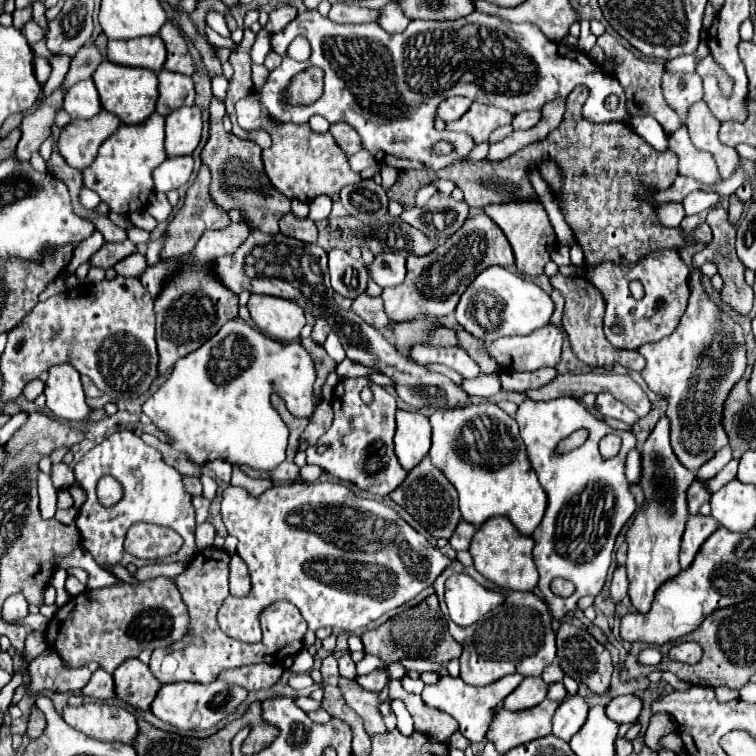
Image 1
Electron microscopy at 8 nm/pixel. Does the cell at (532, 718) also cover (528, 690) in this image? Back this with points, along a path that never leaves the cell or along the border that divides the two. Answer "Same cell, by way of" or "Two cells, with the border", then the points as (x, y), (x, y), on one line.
Two cells, with the border (503, 708), (507, 711), (512, 712), (526, 711), (527, 709), (532, 709), (533, 707), (535, 707), (535, 705), (540, 705), (546, 698), (549, 697)

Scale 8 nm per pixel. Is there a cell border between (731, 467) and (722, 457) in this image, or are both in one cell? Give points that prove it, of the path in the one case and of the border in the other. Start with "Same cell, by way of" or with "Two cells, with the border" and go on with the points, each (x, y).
Two cells, with the border (710, 482), (725, 468), (725, 465), (727, 465), (727, 463), (729, 463), (729, 461), (731, 461), (732, 458)

